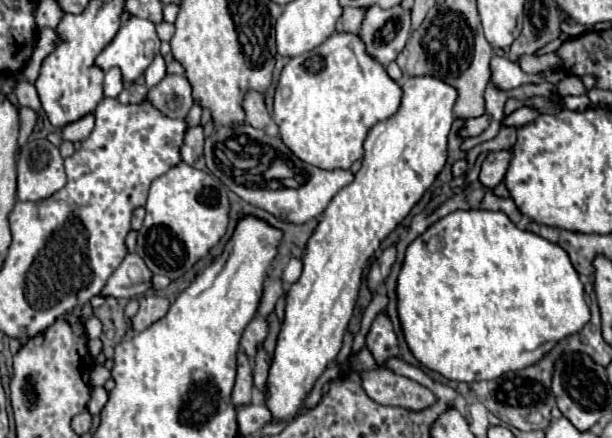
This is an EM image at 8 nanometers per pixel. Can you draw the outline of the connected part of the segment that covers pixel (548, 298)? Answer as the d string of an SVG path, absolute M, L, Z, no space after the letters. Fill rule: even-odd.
M457 210L407 246L397 276L397 316L411 354L423 366L449 380L475 382L539 362L559 340L589 322L589 306L579 274L561 246L519 230L501 211Z

